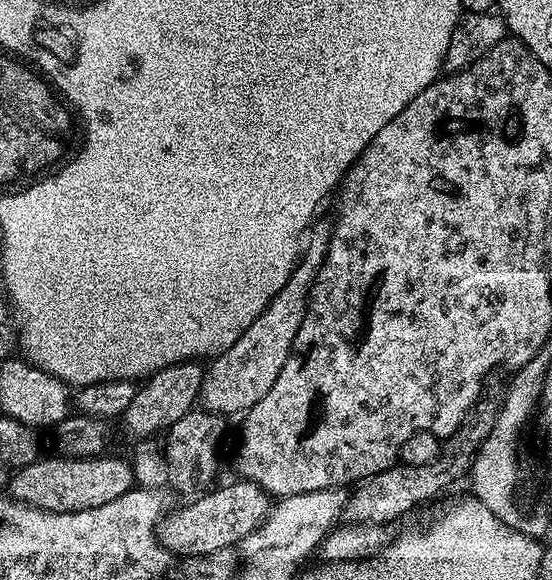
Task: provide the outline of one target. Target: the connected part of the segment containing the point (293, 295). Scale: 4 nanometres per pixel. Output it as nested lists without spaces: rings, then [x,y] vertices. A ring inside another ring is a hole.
[[[321,218],[315,219],[311,223],[308,235],[300,248],[298,263],[294,265],[288,282],[284,282],[280,294],[276,294],[274,301],[263,310],[260,318],[256,318],[256,322],[252,322],[252,326],[248,326],[248,330],[244,330],[240,339],[232,342],[229,350],[209,361],[210,368],[208,364],[202,373],[202,395],[200,397],[201,407],[205,411],[216,412],[226,418],[230,418],[233,412],[245,414],[250,411],[252,406],[256,406],[256,402],[260,402],[260,398],[264,398],[264,394],[268,394],[268,390],[272,390],[272,382],[276,382],[276,378],[280,378],[280,370],[284,370],[284,362],[288,362],[294,339],[306,317],[306,305],[310,303],[310,291],[314,289],[314,284],[318,281],[318,271],[322,269],[326,251],[330,245],[331,231],[331,225],[325,224]]]

